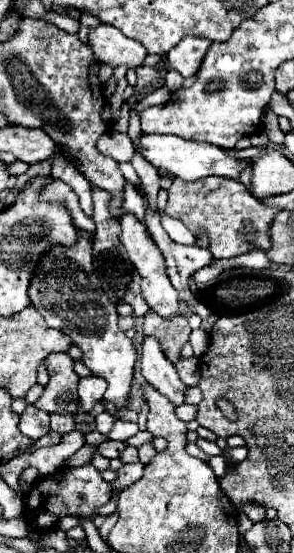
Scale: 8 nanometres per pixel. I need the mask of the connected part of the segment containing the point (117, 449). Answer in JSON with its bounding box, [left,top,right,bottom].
[98,440,128,459]

